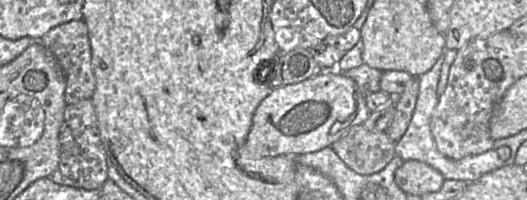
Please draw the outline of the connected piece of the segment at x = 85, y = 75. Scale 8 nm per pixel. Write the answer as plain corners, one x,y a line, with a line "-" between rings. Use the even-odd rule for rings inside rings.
72,20
60,24
48,31
41,43
54,55
66,78
65,102
75,104
81,100
91,99
95,90
95,77
91,63
91,48
88,28
81,20

